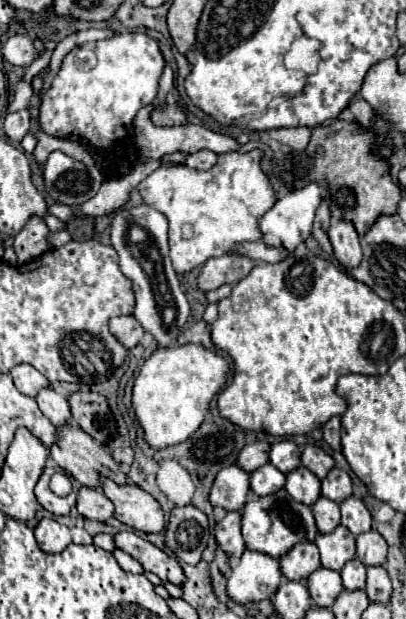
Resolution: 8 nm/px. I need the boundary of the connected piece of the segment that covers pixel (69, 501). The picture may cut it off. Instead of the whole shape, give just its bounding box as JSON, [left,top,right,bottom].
[36,465,80,515]

